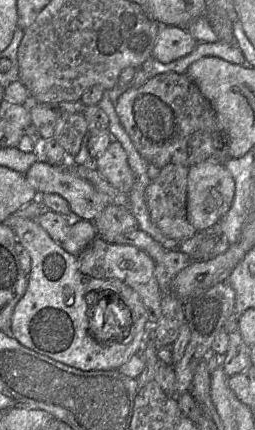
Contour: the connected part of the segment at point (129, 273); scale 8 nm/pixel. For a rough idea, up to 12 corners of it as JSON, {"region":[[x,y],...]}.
{"region":[[97,237],[81,252],[83,274],[134,289],[150,326],[162,312],[155,262],[133,245]]}

